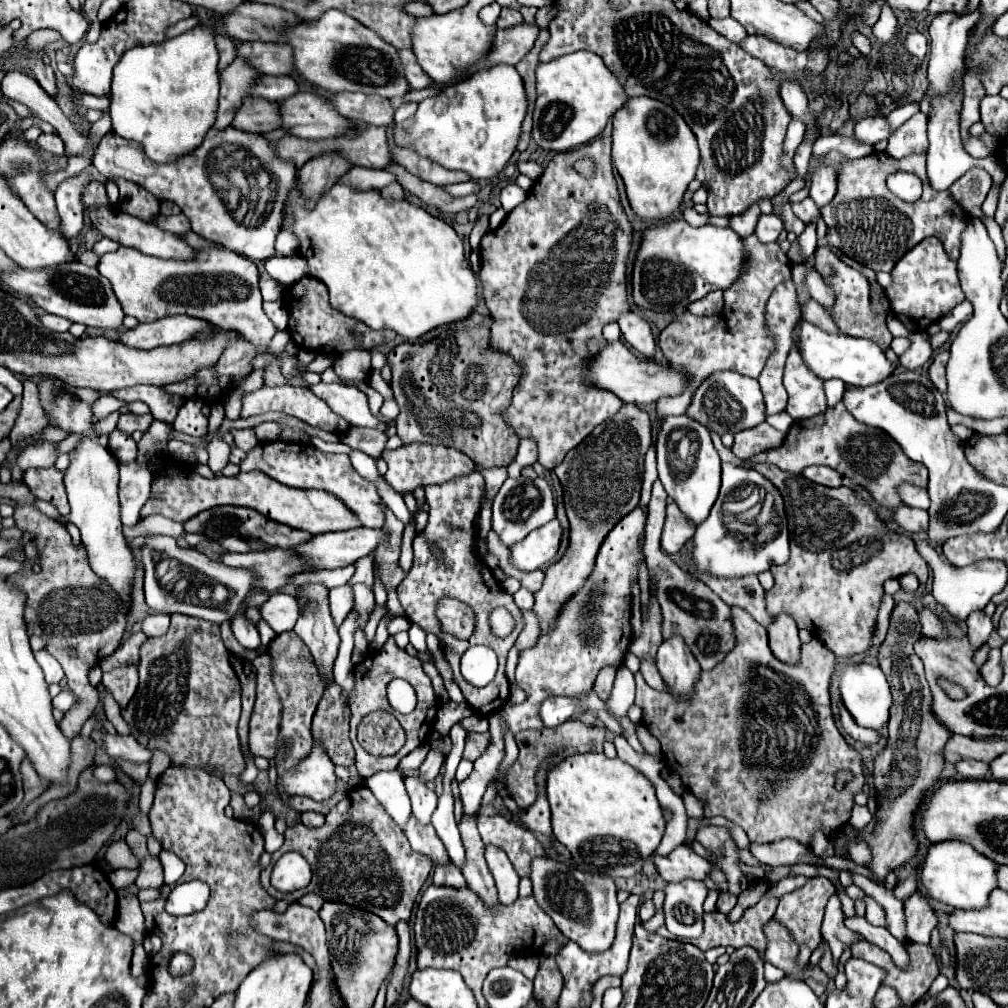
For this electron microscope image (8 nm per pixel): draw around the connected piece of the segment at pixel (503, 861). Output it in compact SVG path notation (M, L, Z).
M486 846L486 862L488 868L494 876L496 888L498 888L498 898L502 904L512 904L518 898L518 874L514 866L510 864L506 852L494 846Z

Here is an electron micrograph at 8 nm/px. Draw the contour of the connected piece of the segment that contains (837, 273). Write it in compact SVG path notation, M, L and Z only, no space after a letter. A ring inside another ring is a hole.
M818 246L814 252L814 260L816 260L816 270L820 274L832 278L832 288L836 292L836 306L830 310L830 316L836 320L840 330L846 332L848 336L874 340L882 350L886 350L894 336L890 334L890 330L886 326L886 316L876 314L870 306L870 284L868 284L868 280L858 270L846 266L828 246Z

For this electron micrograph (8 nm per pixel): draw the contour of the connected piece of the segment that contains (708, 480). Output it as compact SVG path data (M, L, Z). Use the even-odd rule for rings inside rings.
M670 416L670 420L666 420L666 424L662 424L662 430L658 434L658 442L656 442L656 448L658 448L658 474L660 474L660 482L664 484L668 496L672 496L674 502L678 502L680 510L694 522L694 524L700 524L702 520L706 520L710 508L714 506L714 500L718 498L718 490L720 490L720 456L712 444L712 438L710 438L710 432L706 426L690 420L688 416ZM676 428L692 428L694 432L698 432L698 438L700 438L700 448L698 448L698 454L696 454L696 464L694 464L694 470L684 476L684 478L678 478L672 474L670 470L670 464L668 464L668 436L672 430Z

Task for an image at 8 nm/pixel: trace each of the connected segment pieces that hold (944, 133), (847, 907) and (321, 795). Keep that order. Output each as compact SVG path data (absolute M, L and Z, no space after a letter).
M962 92L958 96L950 96L950 100L934 100L934 110L928 114L928 138L930 138L930 148L928 148L928 180L934 190L948 190L966 170L980 166L990 172L993 186L1002 183L1006 177L1004 166L996 160L996 156L988 156L986 160L976 160L972 158L958 134L958 124L960 124L960 110L962 110Z
M836 880L836 894L838 894L840 902L842 902L842 910L844 910L844 914L846 914L846 916L854 916L854 900L846 894L844 886L842 886L838 880Z
M314 742L310 754L282 778L278 778L284 794L308 796L312 800L326 800L336 788L334 764L326 756L322 742Z

